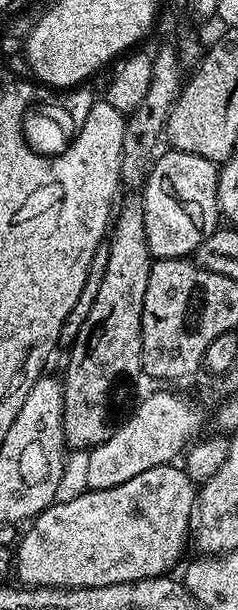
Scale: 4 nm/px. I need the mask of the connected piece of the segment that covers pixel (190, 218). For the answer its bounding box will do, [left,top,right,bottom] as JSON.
[142,149,218,260]

